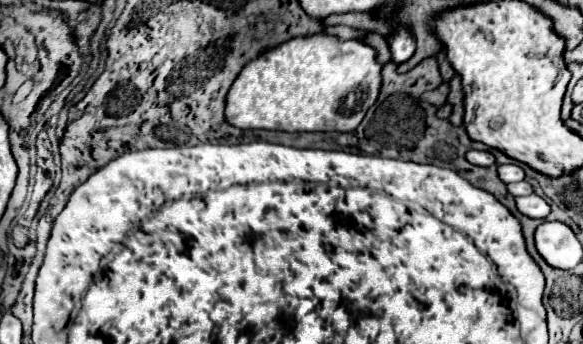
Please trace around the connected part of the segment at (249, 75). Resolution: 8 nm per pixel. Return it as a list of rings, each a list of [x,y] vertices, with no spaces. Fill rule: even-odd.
[[[317,33],[317,35],[309,35],[309,37],[295,37],[291,41],[285,41],[281,45],[275,47],[267,47],[263,49],[263,53],[249,61],[239,77],[235,79],[229,95],[227,95],[227,107],[225,107],[225,117],[231,125],[239,127],[239,129],[277,129],[277,131],[353,131],[365,117],[365,113],[369,111],[369,107],[377,101],[381,89],[381,65],[377,63],[377,51],[373,47],[369,47],[363,41],[341,41],[339,37],[327,35],[327,33]]]

